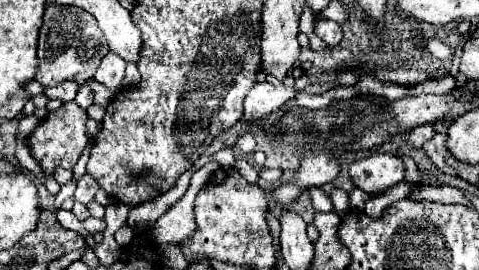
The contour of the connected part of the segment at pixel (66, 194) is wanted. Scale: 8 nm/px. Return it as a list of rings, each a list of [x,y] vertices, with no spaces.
[[[71,182],[61,186],[59,193],[55,196],[55,208],[59,209],[65,199],[73,197],[76,189],[76,182]]]

